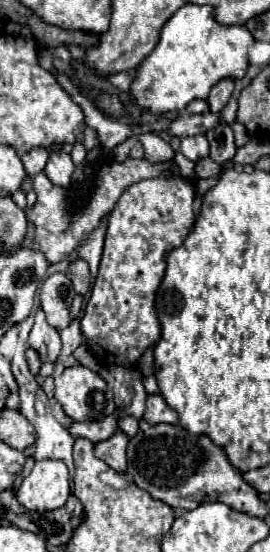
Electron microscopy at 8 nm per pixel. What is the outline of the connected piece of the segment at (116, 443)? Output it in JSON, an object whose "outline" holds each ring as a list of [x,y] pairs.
{"outline":[[[117,431],[113,437],[109,437],[107,441],[95,443],[95,457],[99,457],[101,461],[105,461],[109,467],[113,467],[115,471],[123,473],[127,469],[127,457],[125,457],[125,449],[127,449],[127,435]]]}

